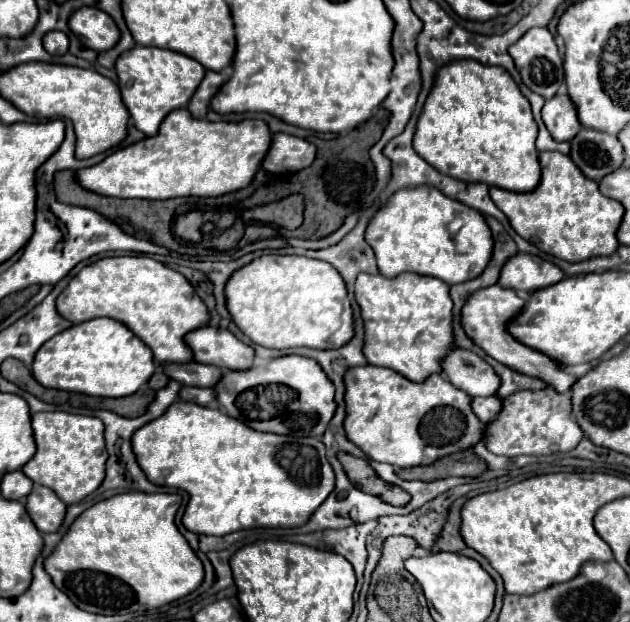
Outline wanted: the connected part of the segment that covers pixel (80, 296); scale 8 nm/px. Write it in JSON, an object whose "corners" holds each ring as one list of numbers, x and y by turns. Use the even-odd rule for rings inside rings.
{"corners":[[144,255,104,257,86,265,58,295,56,311,70,323,82,323,96,317,122,321,144,345,150,347,154,359,160,363,190,363,192,351,182,337,208,325,210,319,206,305,198,299,184,275]]}

